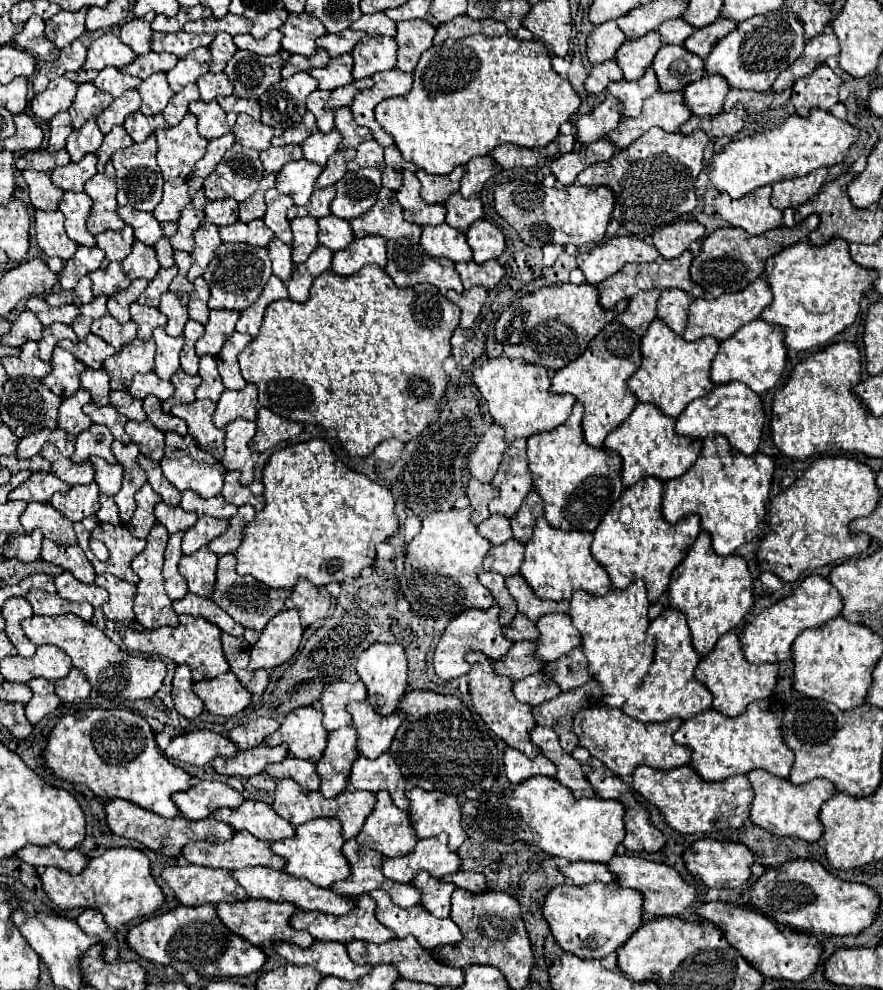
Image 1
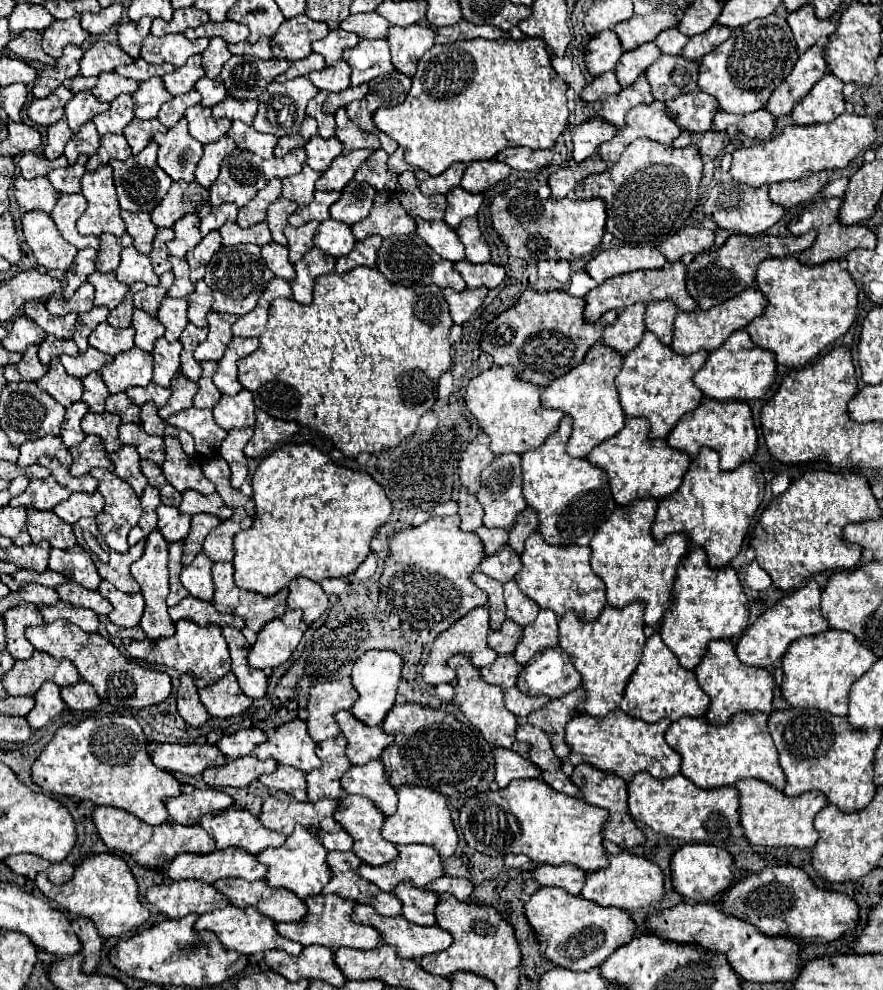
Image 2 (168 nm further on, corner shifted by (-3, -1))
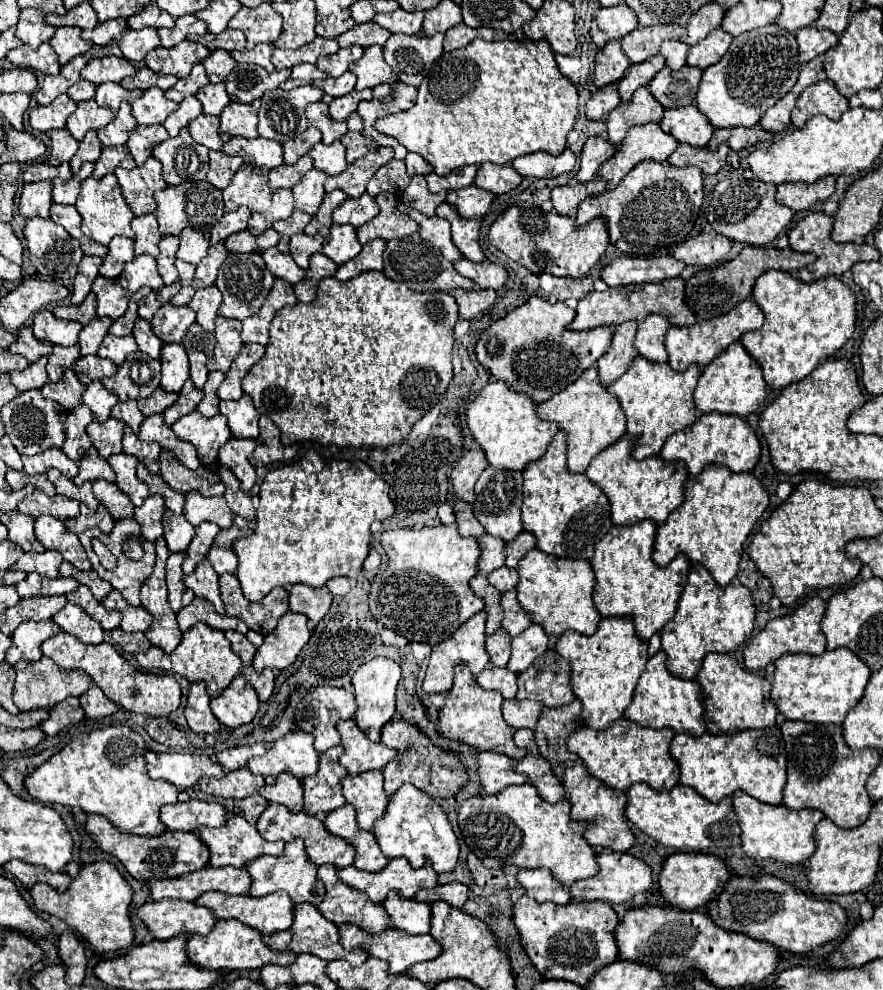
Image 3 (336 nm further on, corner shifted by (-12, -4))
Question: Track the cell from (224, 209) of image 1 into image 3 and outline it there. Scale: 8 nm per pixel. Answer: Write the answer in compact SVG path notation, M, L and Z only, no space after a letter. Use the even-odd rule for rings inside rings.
M244 206L234 210L234 212L226 212L220 218L220 222L210 230L210 244L222 242L222 240L226 240L228 236L232 236L236 232L244 232L246 226L248 226L250 216L252 216L252 212L246 210Z

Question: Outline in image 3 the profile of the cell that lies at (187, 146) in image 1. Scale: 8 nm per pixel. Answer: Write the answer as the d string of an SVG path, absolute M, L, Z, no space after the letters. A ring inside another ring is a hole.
M182 128L176 138L158 144L152 156L162 162L162 178L168 186L198 182L208 174L208 150L190 138L188 128Z

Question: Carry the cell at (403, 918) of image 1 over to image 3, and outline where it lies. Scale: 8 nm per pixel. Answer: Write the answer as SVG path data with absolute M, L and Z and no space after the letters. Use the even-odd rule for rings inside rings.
M346 924L338 926L338 932L340 932L340 944L342 944L344 950L360 948L360 950L368 952L368 956L386 960L388 962L388 974L402 974L402 972L408 970L410 964L432 960L442 950L438 946L438 942L434 942L434 938L430 934L412 936L412 934L406 934L402 930L390 930L390 928L386 928L382 934L362 934L362 930L358 930L358 926L346 926Z

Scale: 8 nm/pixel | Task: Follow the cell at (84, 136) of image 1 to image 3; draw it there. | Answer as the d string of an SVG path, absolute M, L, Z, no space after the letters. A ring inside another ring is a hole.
M90 130L84 140L80 140L80 146L78 146L78 152L74 154L74 158L70 160L70 168L72 168L72 174L76 174L82 166L82 162L96 162L96 158L100 156L100 150L102 146L96 142L96 132Z

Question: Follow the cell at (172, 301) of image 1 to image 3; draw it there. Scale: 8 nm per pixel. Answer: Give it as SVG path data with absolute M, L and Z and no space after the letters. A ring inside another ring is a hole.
M164 304L152 318L150 326L152 332L162 340L162 342L182 342L186 330L190 328L190 324L194 324L196 316L188 306L172 306L172 304Z

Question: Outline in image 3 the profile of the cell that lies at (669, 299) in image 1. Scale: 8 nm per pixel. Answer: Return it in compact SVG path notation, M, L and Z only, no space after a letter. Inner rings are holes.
M650 314L650 318L638 322L638 332L634 340L636 352L650 362L666 362L668 354L664 350L664 336L668 328L670 326L666 326L666 318L662 318L660 314Z

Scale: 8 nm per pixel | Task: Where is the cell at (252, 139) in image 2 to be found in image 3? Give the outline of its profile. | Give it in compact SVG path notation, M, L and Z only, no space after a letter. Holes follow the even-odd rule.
M230 138L228 144L222 148L228 156L240 156L246 164L252 166L266 166L268 170L282 164L282 144L270 142L266 138L244 140L244 138Z

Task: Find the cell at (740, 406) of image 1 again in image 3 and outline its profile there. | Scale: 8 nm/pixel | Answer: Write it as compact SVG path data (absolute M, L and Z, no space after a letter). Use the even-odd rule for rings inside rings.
M702 414L692 426L668 438L660 458L664 462L684 462L690 476L700 474L708 464L726 466L730 472L750 472L760 458L760 442L740 416Z

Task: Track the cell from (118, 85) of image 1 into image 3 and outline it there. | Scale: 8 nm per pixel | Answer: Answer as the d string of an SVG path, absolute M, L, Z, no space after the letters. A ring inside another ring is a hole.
M106 82L102 86L96 86L96 96L94 100L98 102L98 106L104 106L112 112L116 112L120 108L122 102L134 102L136 98L140 98L144 92L142 90L124 90L120 84L114 82Z

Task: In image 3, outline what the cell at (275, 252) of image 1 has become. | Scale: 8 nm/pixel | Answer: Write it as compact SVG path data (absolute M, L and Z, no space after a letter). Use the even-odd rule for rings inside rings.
M276 246L262 252L266 268L276 276L290 284L298 284L304 278L304 270L290 258L290 254L282 254Z

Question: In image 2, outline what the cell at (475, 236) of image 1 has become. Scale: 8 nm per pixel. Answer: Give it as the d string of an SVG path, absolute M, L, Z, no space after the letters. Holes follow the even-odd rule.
M463 219L461 225L457 227L457 235L459 235L461 243L465 245L465 253L471 263L491 261L491 249L479 229L477 219Z

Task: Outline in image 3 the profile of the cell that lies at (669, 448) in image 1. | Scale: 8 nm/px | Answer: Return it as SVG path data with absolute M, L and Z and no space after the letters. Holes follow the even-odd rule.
M624 436L614 446L598 454L584 472L610 500L610 520L616 526L630 526L640 520L652 520L662 526L668 514L674 512L684 500L684 480L688 478L684 464L664 464L658 456L646 460L630 458L632 442Z

